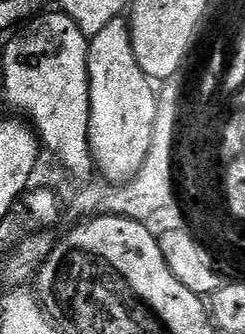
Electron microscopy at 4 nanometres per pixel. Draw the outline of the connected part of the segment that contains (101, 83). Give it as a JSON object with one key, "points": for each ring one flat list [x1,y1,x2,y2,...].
{"points":[[120,18,109,22,87,45,89,54,89,146,96,169,115,182,131,181,149,154,157,115,157,88,133,54,131,25]]}

